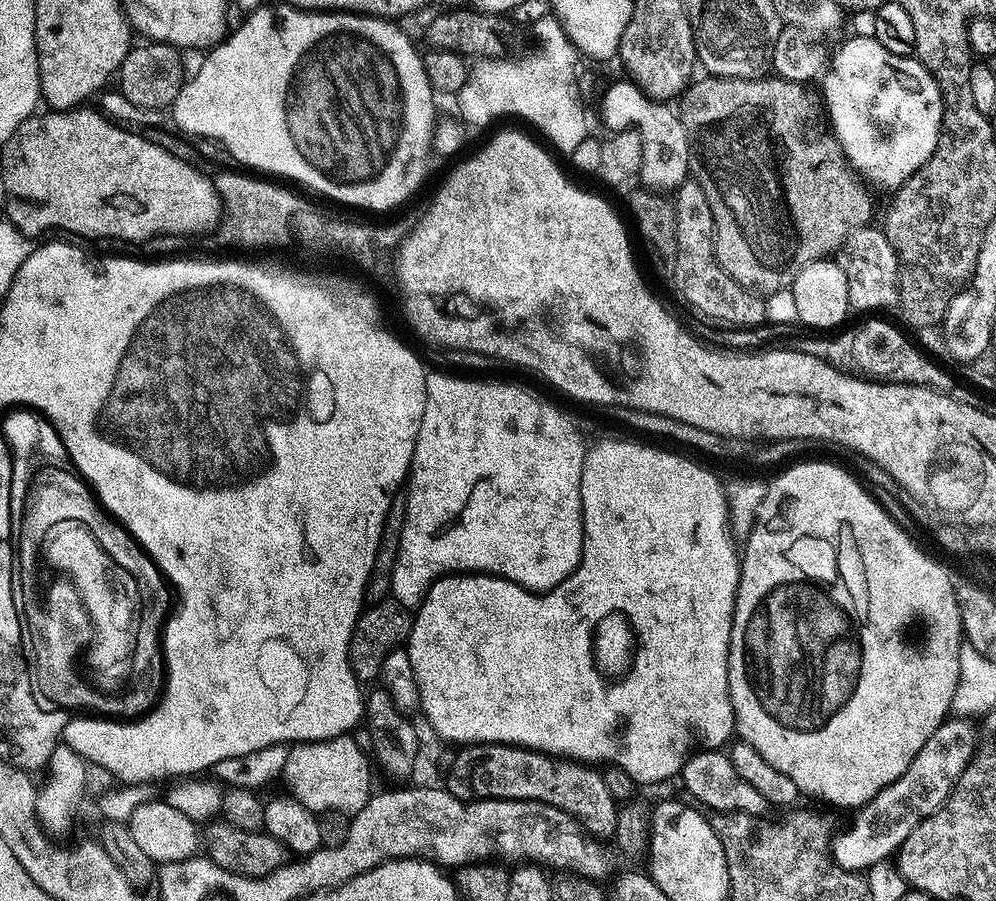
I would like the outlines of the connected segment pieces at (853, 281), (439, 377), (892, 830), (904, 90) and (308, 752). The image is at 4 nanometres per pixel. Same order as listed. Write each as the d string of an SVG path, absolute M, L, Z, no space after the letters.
M867 224L861 228L856 228L847 236L847 241L837 253L837 264L842 266L847 278L848 302L853 310L878 310L888 306L895 307L899 303L899 264L896 252L890 246L888 237L879 228L872 228L873 225Z
M429 371L426 375L426 410L418 430L418 442L414 446L414 458L406 481L406 514L400 535L400 556L396 559L392 575L391 595L409 609L419 608L424 593L432 581L441 575L487 574L500 576L527 588L530 592L549 592L558 587L574 572L584 549L584 515L582 514L582 466L586 443L580 437L576 424L560 408L555 408L544 396L523 388L520 384L507 384L504 380L463 380L460 376L447 376L444 372Z
M964 718L945 719L944 723L938 726L938 730L934 730L934 734L930 734L930 738L926 738L926 746L922 746L922 750L918 750L914 762L910 762L907 770L893 784L881 790L869 804L864 805L855 813L856 821L840 837L837 835L830 846L831 859L835 860L838 868L860 874L865 870L870 870L876 864L887 861L891 857L888 855L891 852L893 855L903 846L906 838L912 835L914 826L923 824L925 818L934 814L939 808L943 808L944 801L951 797L952 788L958 782L962 770L966 770L966 766L971 762L978 747L977 729L975 727L972 729L968 724L971 723Z
M871 34L852 36L837 52L833 51L831 53L830 63L827 65L827 69L822 77L822 84L824 84L824 88L822 87L822 99L828 113L828 122L832 125L832 132L836 135L836 140L842 146L844 157L848 159L848 165L852 167L857 177L863 178L873 189L889 188L889 190L895 190L899 188L900 185L907 182L926 163L930 158L930 154L934 154L934 146L938 146L938 134L940 133L942 118L944 117L944 103L934 78L928 73L926 66L920 64L916 56L890 54L890 50L886 50L886 46L882 46L882 42L878 42L876 37Z
M351 735L339 736L329 740L309 740L289 747L283 783L288 783L287 791L311 812L355 814L373 795L374 787L368 781L368 760L352 739Z

